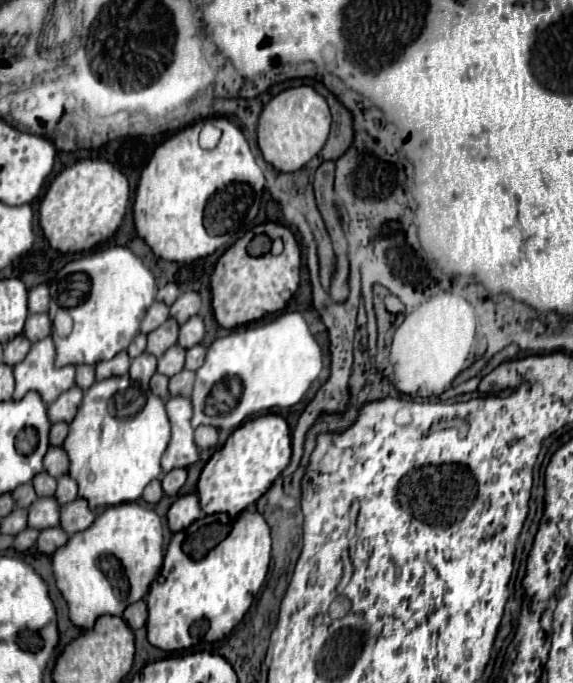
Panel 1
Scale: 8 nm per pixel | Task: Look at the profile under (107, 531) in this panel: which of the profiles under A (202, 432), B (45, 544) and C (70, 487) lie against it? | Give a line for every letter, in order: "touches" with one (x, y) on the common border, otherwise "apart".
A: apart
B: touches (61, 546)
C: apart

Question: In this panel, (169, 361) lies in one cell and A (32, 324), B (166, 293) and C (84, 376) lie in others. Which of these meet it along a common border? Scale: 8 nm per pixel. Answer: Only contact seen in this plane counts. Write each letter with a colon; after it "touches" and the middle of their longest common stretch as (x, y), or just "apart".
A: apart
B: apart
C: apart

